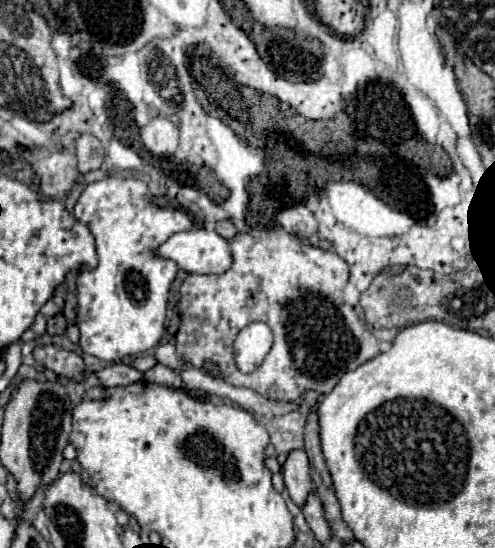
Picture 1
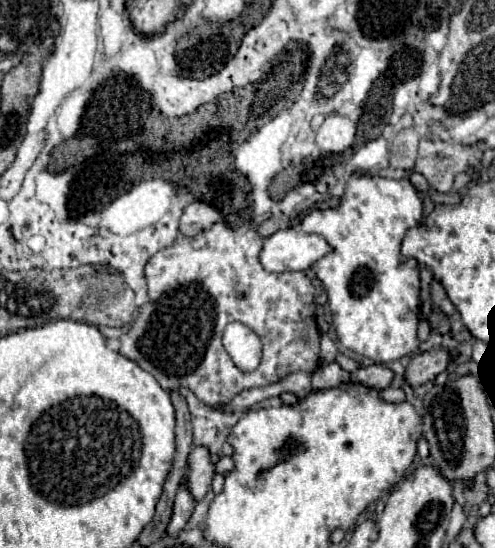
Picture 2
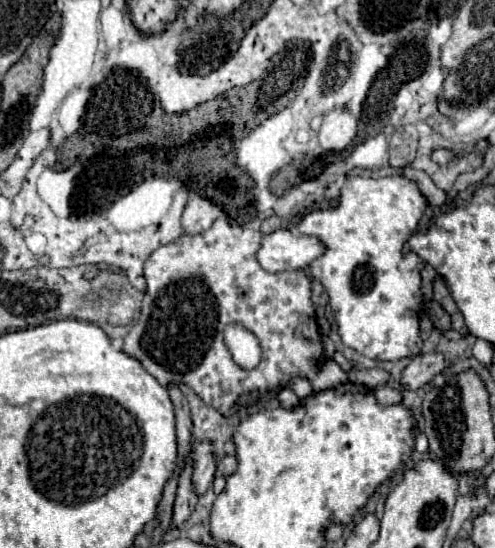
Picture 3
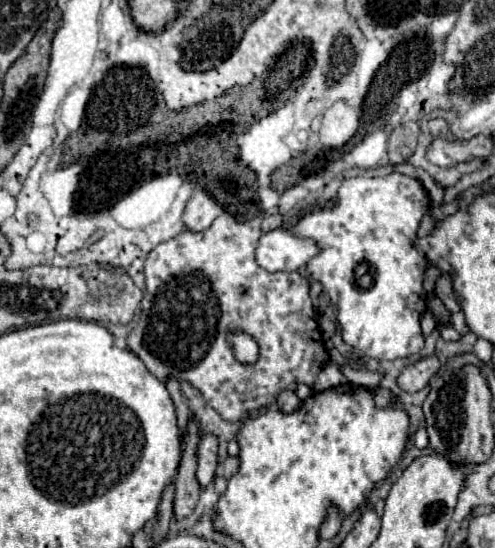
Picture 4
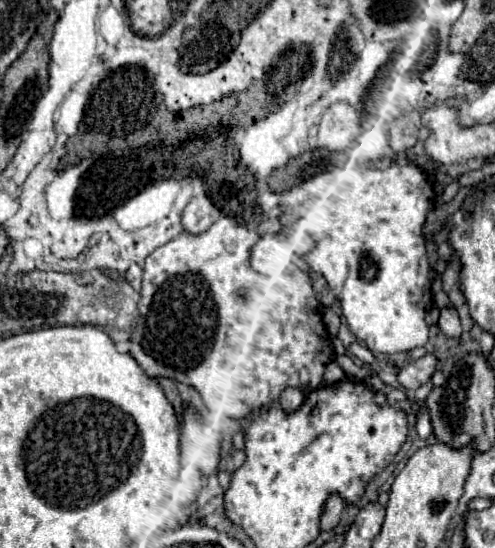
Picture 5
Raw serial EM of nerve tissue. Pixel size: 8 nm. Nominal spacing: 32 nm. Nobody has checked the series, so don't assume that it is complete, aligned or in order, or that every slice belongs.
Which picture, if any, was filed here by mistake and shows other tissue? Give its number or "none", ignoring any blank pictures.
none

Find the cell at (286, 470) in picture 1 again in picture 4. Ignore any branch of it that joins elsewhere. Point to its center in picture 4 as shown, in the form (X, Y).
(207, 450)

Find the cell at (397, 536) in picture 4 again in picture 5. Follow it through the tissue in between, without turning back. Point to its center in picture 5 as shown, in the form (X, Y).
(424, 498)

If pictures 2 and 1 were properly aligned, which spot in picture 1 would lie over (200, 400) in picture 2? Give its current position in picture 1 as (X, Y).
(294, 400)

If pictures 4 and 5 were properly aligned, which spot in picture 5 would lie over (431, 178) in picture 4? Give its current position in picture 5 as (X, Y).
(434, 172)

